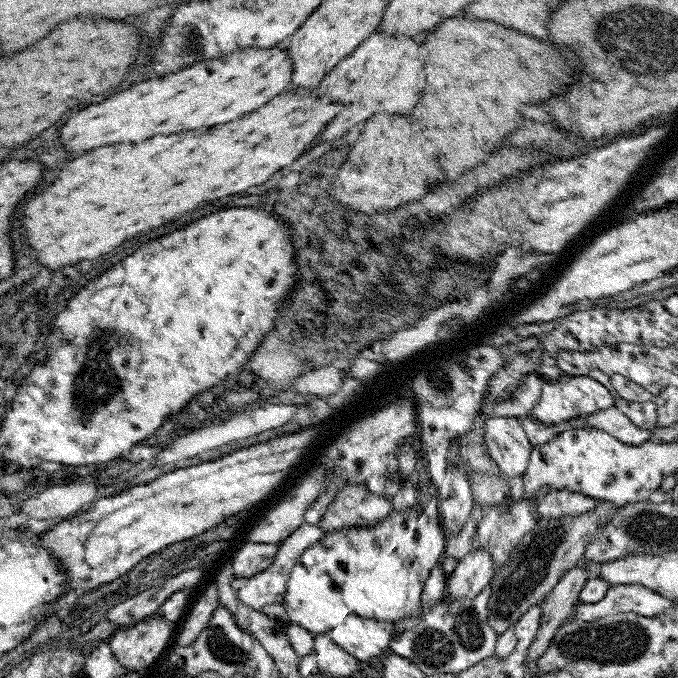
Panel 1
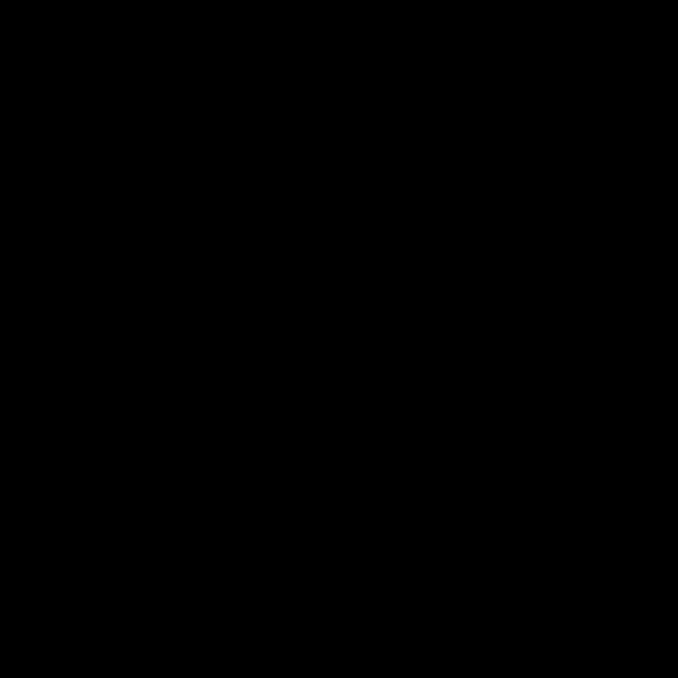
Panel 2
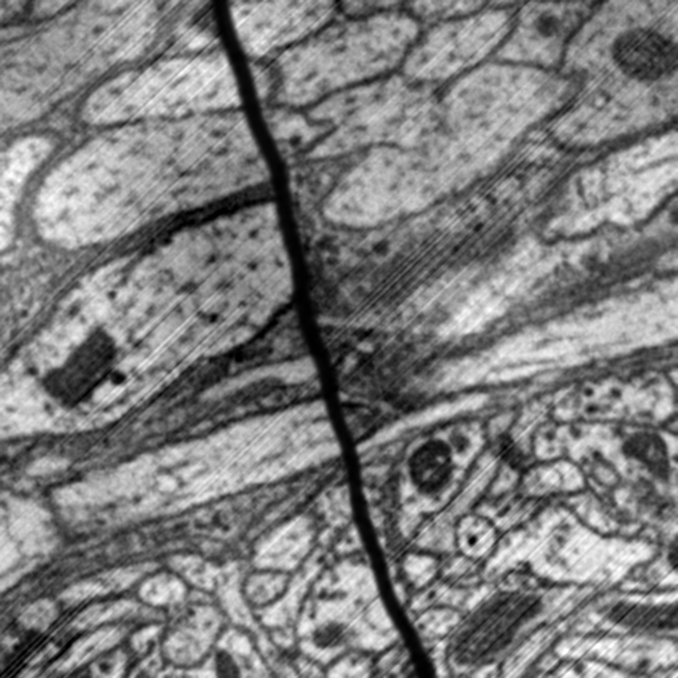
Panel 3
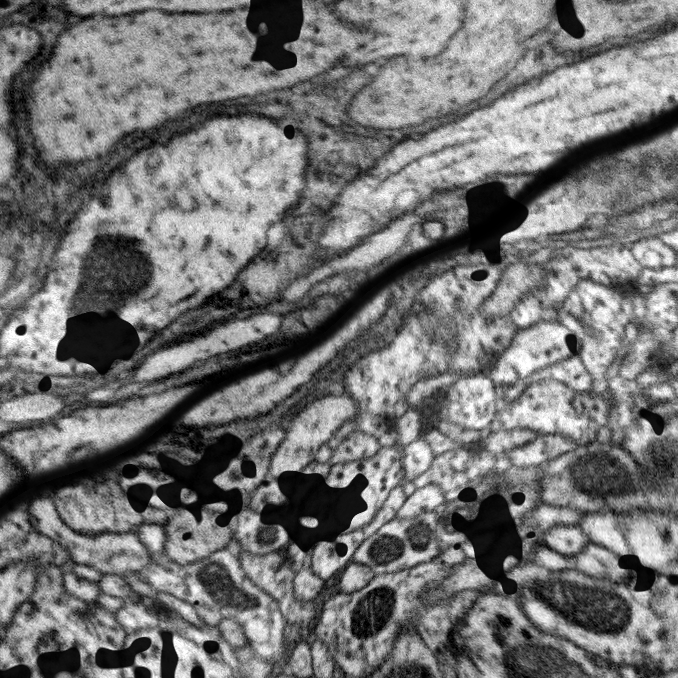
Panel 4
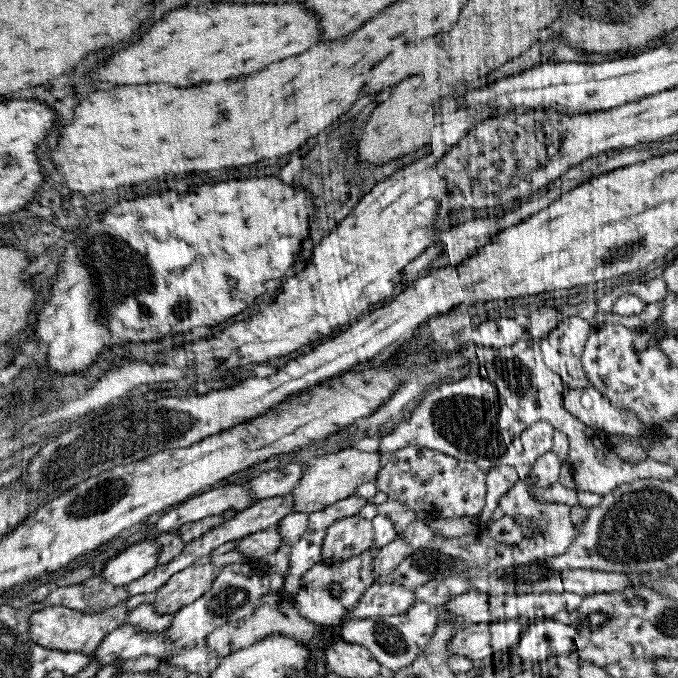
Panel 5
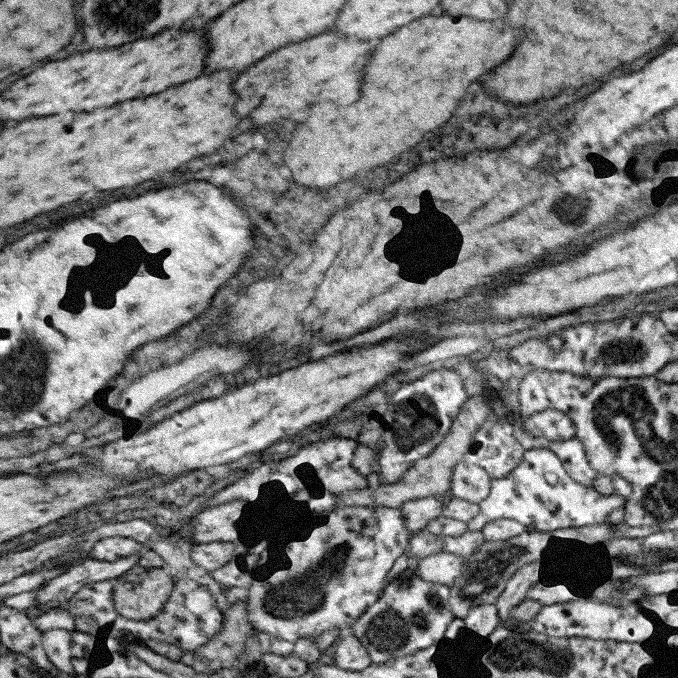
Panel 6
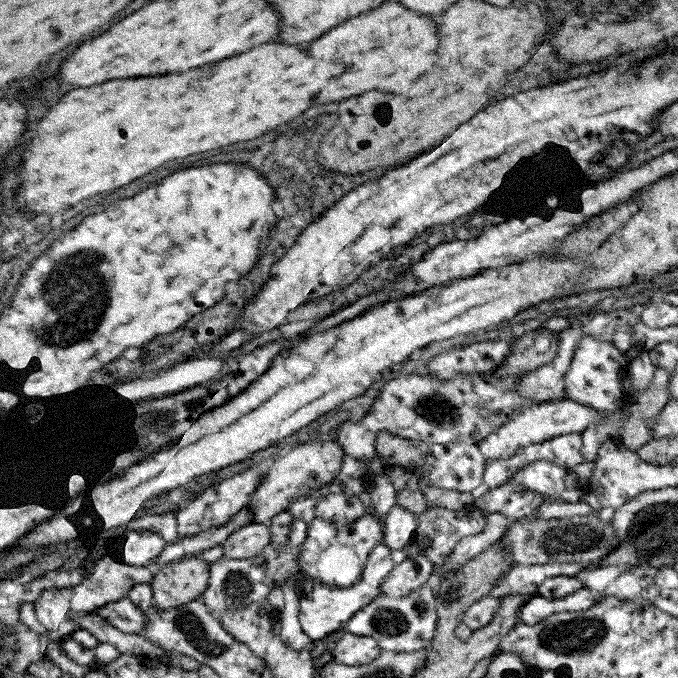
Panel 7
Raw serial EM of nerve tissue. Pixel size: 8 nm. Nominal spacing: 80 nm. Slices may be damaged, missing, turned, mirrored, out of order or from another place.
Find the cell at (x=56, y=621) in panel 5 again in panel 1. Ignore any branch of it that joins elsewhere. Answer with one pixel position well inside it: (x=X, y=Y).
(x=152, y=640)

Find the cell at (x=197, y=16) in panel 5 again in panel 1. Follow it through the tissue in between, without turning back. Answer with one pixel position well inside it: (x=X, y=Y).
(x=208, y=94)

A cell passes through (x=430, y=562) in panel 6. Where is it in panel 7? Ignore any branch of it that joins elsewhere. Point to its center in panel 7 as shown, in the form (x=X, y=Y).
(x=404, y=578)

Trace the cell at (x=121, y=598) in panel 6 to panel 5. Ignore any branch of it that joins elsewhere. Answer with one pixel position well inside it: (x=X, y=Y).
(x=189, y=584)

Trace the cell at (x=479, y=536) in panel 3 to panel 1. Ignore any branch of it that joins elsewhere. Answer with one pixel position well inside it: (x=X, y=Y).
(x=508, y=445)

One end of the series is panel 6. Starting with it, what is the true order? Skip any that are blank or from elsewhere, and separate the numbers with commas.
6, 3, 1, 4, 7, 5

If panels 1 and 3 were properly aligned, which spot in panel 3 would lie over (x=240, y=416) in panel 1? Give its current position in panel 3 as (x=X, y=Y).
(x=235, y=389)

